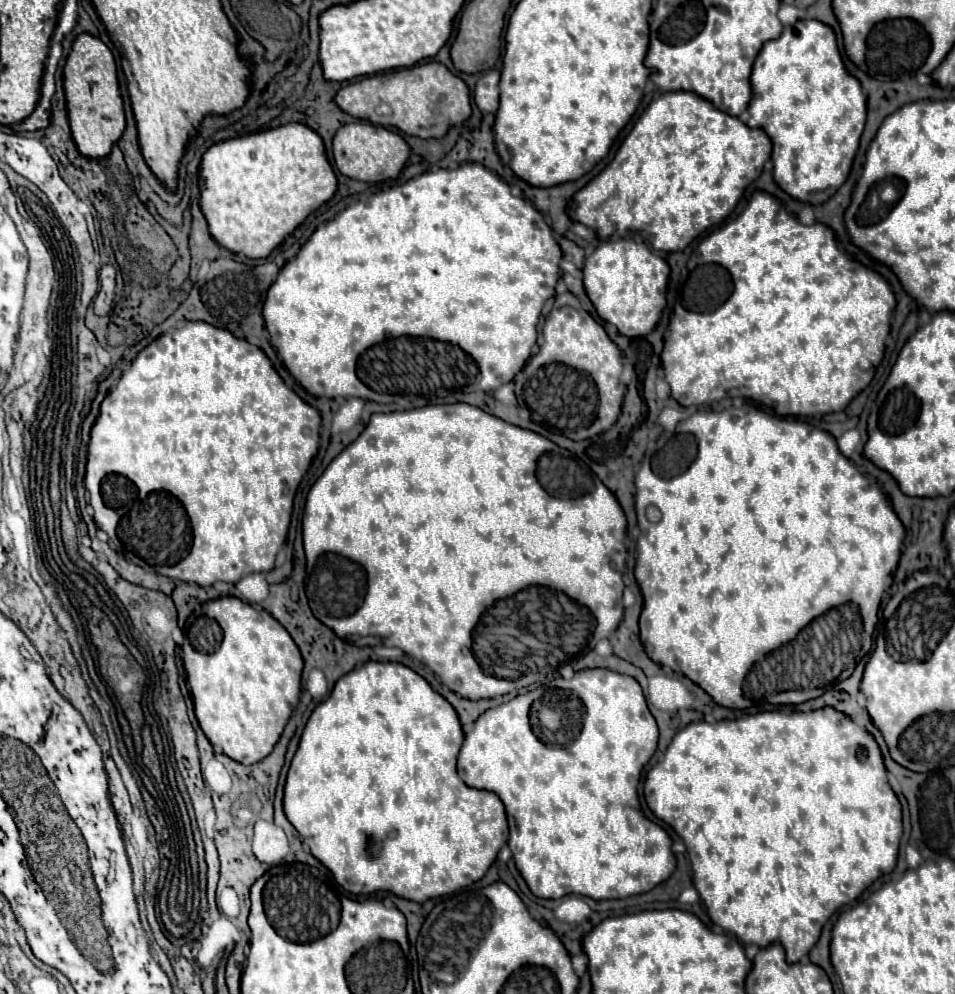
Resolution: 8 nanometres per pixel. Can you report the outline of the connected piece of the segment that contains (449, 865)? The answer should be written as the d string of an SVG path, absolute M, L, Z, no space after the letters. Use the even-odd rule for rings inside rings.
M369 661L359 669L353 669L351 673L343 675L331 691L331 695L319 703L299 741L299 749L291 761L287 781L285 781L285 791L283 791L283 811L289 819L289 823L297 829L301 835L303 845L309 847L311 855L317 857L335 877L335 881L351 895L371 895L377 891L389 891L401 899L409 899L415 903L425 903L435 897L443 897L449 893L455 893L463 887L469 887L471 883L479 881L491 863L495 861L499 849L507 843L509 829L507 829L507 817L501 799L491 793L491 791L477 791L467 787L459 775L457 775L457 753L463 743L463 731L457 719L455 709L439 695L435 693L429 683L419 677L415 671L411 671L405 665L399 663L379 663L379 661Z

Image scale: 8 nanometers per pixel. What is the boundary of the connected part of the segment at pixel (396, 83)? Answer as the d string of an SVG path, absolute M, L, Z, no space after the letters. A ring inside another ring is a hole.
M435 61L377 73L355 81L337 91L335 103L341 111L355 119L363 119L381 127L393 127L421 139L443 137L449 127L465 121L471 115L467 85Z

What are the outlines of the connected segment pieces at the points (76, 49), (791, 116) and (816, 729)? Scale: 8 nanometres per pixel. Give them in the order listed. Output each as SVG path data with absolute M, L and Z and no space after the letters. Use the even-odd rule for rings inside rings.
M81 33L73 41L73 47L63 67L63 87L65 87L71 137L79 153L91 159L109 155L111 145L121 137L125 129L125 113L113 53L99 37Z
M805 19L797 21L783 29L781 37L775 41L767 41L751 71L751 89L753 97L749 101L749 119L747 127L763 129L773 143L773 179L775 183L793 199L821 205L825 203L847 179L855 151L859 147L859 137L865 125L865 95L857 79L853 79L841 59L837 49L837 39L833 29L827 25Z
M825 707L811 713L783 713L783 711L767 711L757 715L747 715L737 721L719 721L719 723L689 723L681 729L671 745L665 751L661 763L657 763L645 775L643 795L647 807L653 815L675 829L675 833L683 839L691 869L693 869L693 885L703 899L711 921L725 931L731 931L741 943L767 947L773 943L781 943L787 955L787 963L797 963L801 957L809 953L815 941L821 935L825 921L841 907L855 901L875 879L885 873L891 873L897 863L899 839L903 833L901 827L901 805L887 783L885 765L881 751L875 739L859 725L855 725L847 715Z

